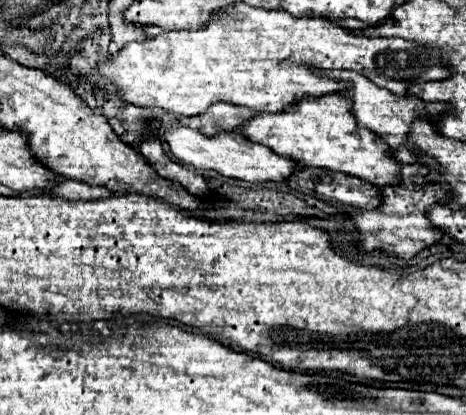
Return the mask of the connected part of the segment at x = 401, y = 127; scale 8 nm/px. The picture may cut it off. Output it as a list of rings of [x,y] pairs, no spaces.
[[[310,68],[320,76],[328,76],[328,78],[336,78],[336,80],[344,80],[348,82],[348,90],[346,96],[352,102],[352,114],[358,122],[358,126],[372,130],[376,136],[380,136],[382,140],[386,140],[386,144],[394,150],[398,148],[408,134],[408,126],[414,118],[422,116],[428,112],[428,120],[432,120],[438,112],[442,114],[444,110],[450,110],[448,104],[440,104],[440,102],[432,102],[432,104],[424,104],[424,100],[416,98],[416,96],[396,96],[386,88],[378,88],[374,82],[370,82],[366,76],[358,74],[358,72],[350,72],[350,70],[318,70],[318,68]]]

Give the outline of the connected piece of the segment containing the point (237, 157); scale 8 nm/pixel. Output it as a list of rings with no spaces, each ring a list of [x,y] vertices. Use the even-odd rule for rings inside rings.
[[[180,120],[166,128],[164,138],[170,146],[170,152],[180,162],[194,166],[196,170],[216,170],[222,176],[240,178],[246,182],[266,182],[266,180],[280,182],[284,178],[288,178],[294,168],[300,168],[296,162],[276,156],[270,148],[264,148],[262,144],[254,144],[238,132],[220,132],[216,136],[204,136]]]

